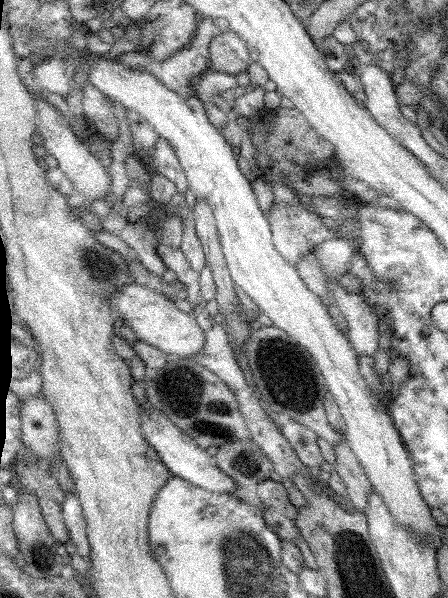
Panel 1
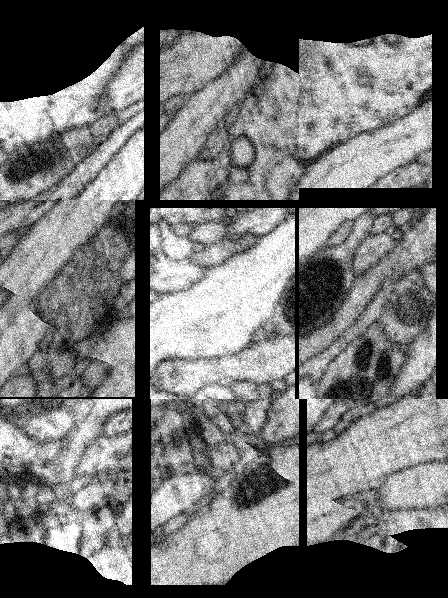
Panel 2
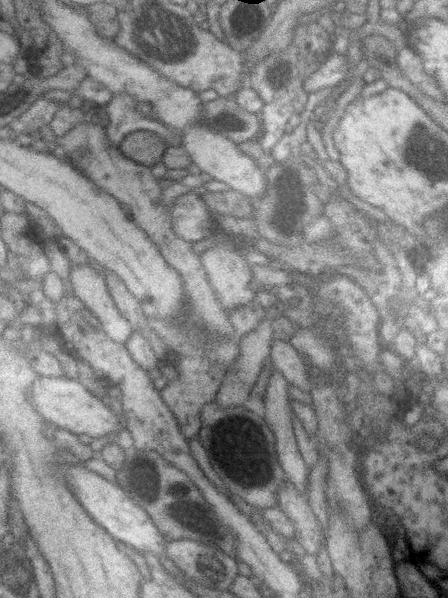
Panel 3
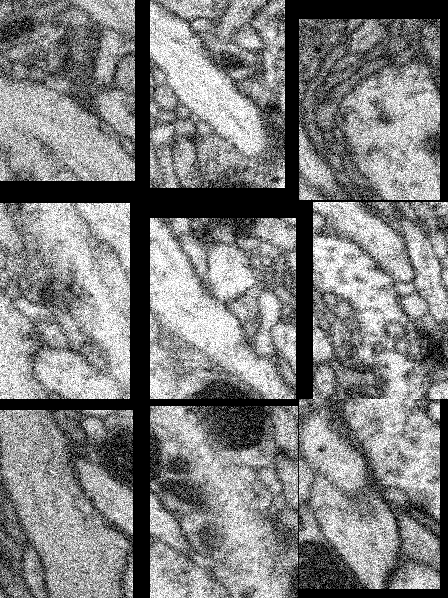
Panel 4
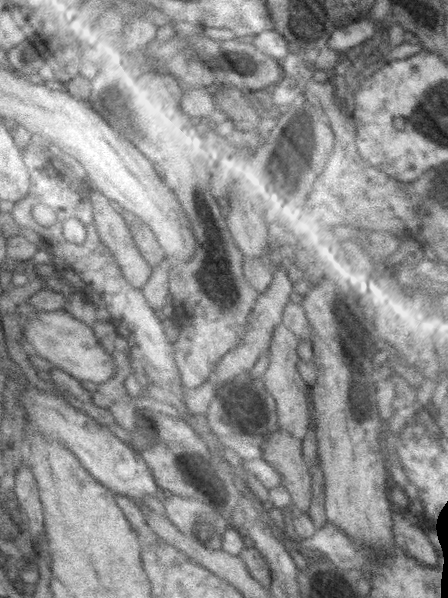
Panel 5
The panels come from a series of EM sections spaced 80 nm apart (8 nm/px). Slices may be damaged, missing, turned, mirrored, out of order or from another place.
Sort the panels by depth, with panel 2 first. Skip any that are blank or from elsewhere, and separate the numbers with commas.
2, 1, 4, 3, 5

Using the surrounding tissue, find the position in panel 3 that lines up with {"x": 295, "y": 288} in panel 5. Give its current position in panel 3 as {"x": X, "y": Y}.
{"x": 280, "y": 322}

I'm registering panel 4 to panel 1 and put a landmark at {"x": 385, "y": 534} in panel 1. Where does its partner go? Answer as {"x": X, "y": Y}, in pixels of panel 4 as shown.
{"x": 341, "y": 529}

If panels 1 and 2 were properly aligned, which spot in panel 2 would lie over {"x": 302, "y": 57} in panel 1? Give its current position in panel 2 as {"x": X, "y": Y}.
{"x": 14, "y": 316}

